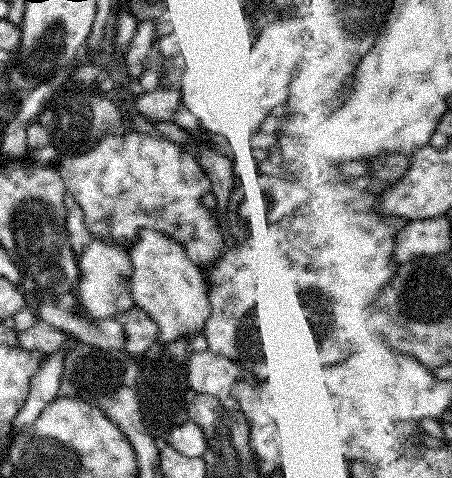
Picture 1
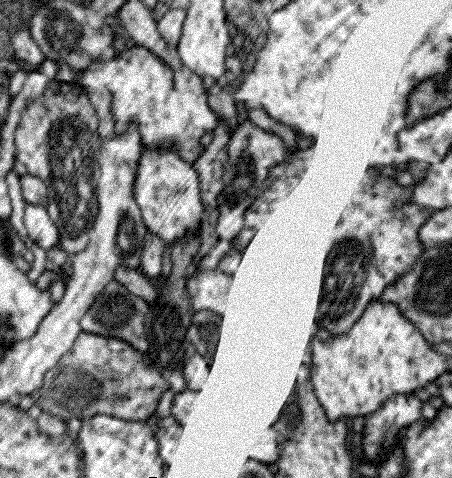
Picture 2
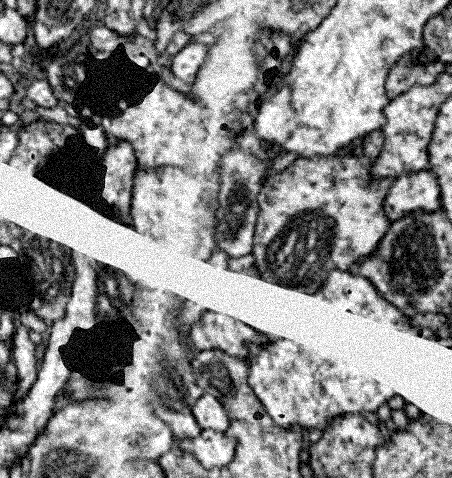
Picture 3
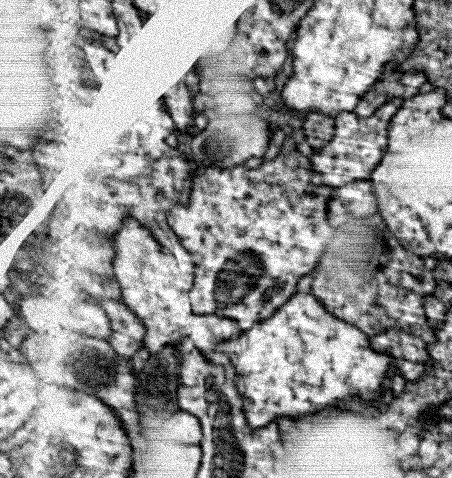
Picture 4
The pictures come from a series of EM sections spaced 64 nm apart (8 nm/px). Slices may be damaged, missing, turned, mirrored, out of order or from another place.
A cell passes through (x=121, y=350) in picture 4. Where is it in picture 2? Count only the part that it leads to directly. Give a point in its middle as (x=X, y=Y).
(x=151, y=260)

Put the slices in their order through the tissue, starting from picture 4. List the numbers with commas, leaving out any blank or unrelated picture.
4, 1, 2, 3

